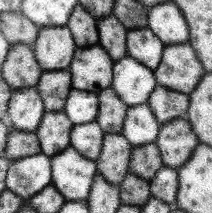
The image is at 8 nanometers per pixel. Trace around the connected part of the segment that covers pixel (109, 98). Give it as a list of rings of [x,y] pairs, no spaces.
[[[111,86],[98,93],[98,116],[94,120],[108,133],[121,133],[123,121],[126,118],[127,103],[115,94]]]

